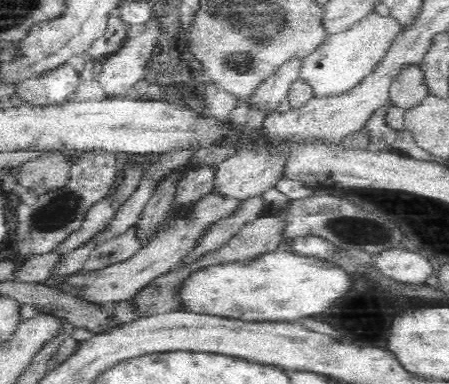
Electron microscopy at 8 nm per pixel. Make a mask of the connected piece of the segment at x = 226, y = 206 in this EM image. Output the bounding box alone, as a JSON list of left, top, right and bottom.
[50,194,241,310]

